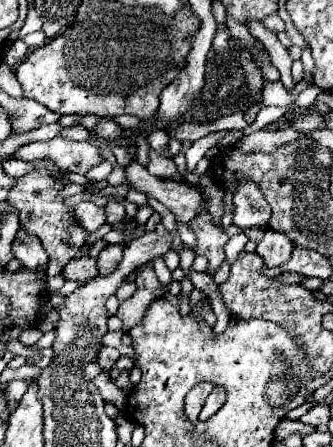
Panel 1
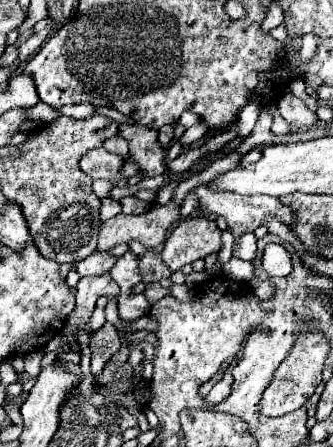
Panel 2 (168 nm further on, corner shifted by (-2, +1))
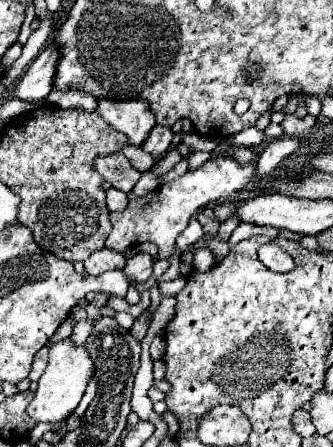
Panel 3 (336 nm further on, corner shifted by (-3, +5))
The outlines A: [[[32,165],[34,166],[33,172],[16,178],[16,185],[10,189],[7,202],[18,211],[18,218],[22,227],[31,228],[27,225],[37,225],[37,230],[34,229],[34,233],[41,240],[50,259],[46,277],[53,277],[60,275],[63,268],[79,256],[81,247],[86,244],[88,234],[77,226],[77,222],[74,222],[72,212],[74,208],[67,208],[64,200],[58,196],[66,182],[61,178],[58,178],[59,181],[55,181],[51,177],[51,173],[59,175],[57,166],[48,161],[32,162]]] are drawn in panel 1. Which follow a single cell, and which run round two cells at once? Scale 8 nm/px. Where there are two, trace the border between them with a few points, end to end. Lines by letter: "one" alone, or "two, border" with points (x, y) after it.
A: one

